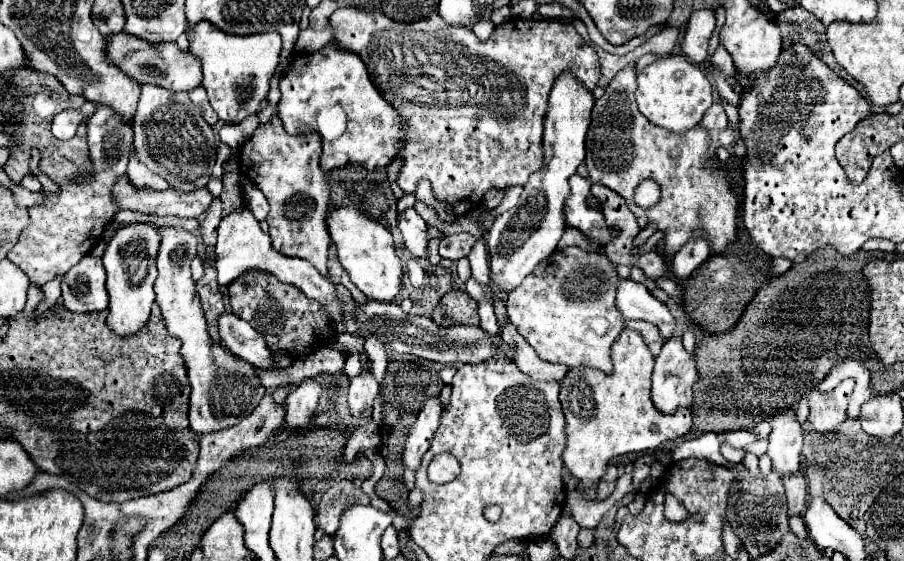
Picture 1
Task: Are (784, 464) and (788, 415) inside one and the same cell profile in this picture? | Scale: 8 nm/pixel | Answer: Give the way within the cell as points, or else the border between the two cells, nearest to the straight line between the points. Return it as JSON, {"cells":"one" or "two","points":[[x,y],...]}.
{"cells":"one","points":[[780,440]]}

